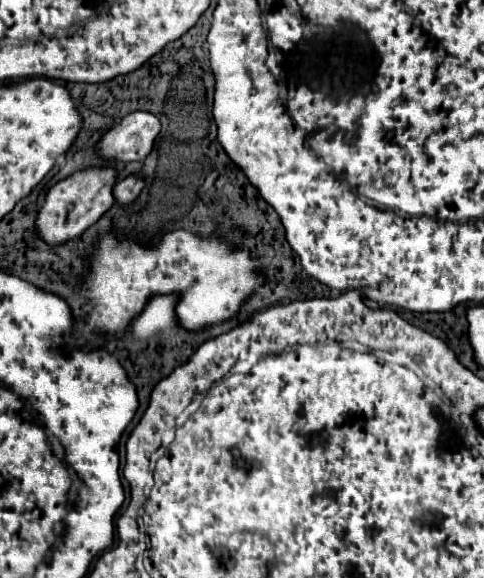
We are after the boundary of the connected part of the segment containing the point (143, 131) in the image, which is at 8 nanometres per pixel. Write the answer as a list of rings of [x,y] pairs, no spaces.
[[[131,112],[113,126],[97,144],[105,158],[123,162],[145,160],[153,150],[155,138],[161,132],[161,122],[151,112]]]

